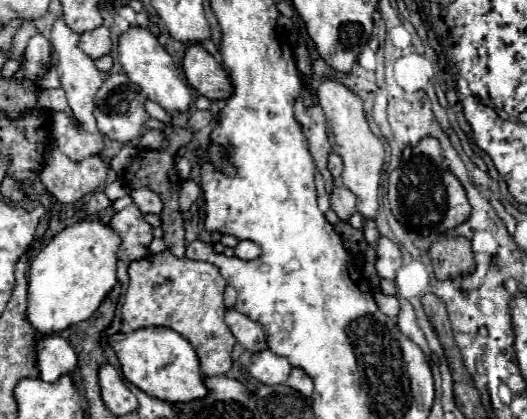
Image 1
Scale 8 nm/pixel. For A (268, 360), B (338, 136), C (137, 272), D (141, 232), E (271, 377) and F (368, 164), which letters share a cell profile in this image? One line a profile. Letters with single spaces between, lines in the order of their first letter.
A E
B F
C
D

